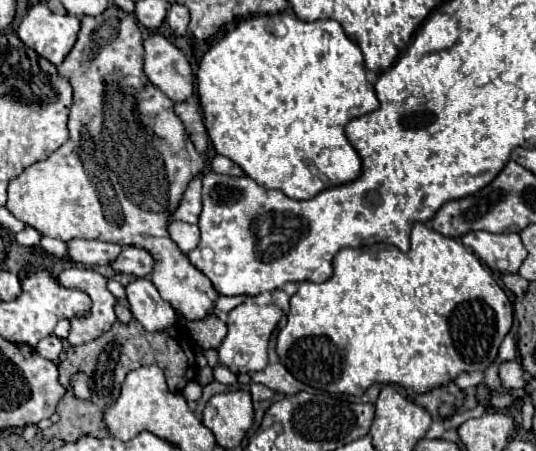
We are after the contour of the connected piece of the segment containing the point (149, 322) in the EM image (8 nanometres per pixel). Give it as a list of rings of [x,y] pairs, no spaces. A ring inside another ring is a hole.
[[[146,278],[134,280],[132,284],[126,286],[126,294],[134,318],[148,332],[160,332],[178,322],[176,310],[160,298],[156,286],[150,280]]]

